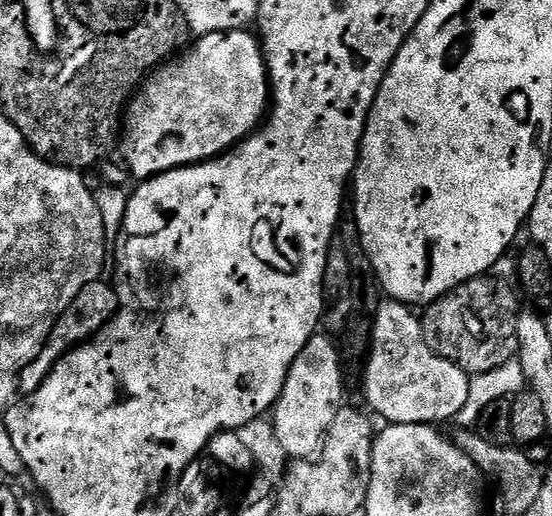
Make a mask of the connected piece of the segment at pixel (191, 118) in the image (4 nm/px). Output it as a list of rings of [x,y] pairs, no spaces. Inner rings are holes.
[[[248,29],[224,30],[202,34],[196,41],[180,56],[158,65],[142,81],[124,111],[119,150],[125,153],[125,162],[137,180],[218,157],[249,137],[266,117],[271,105],[271,87],[258,35]]]

